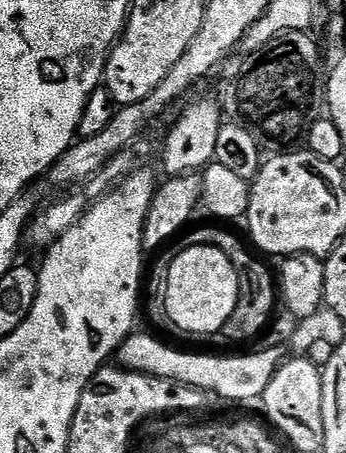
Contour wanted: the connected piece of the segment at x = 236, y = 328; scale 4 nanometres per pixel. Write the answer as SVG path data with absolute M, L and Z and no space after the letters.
M217 226L221 228L197 228L194 230L190 236L182 235L180 237L181 242L179 242L181 248L192 248L194 244L207 244L210 248L217 248L223 254L227 254L227 258L230 262L235 266L235 270L237 271L237 277L239 278L239 298L237 299L237 308L233 312L233 317L230 318L227 323L225 323L224 331L226 333L229 332L229 336L233 340L253 340L256 341L258 337L262 335L268 329L271 321L275 316L275 309L279 304L279 288L275 283L275 276L269 273L269 268L264 264L261 260L256 260L253 257L254 249L250 247L248 243L244 239L240 240L239 237L236 236L233 232L228 232L228 227L225 226Z

